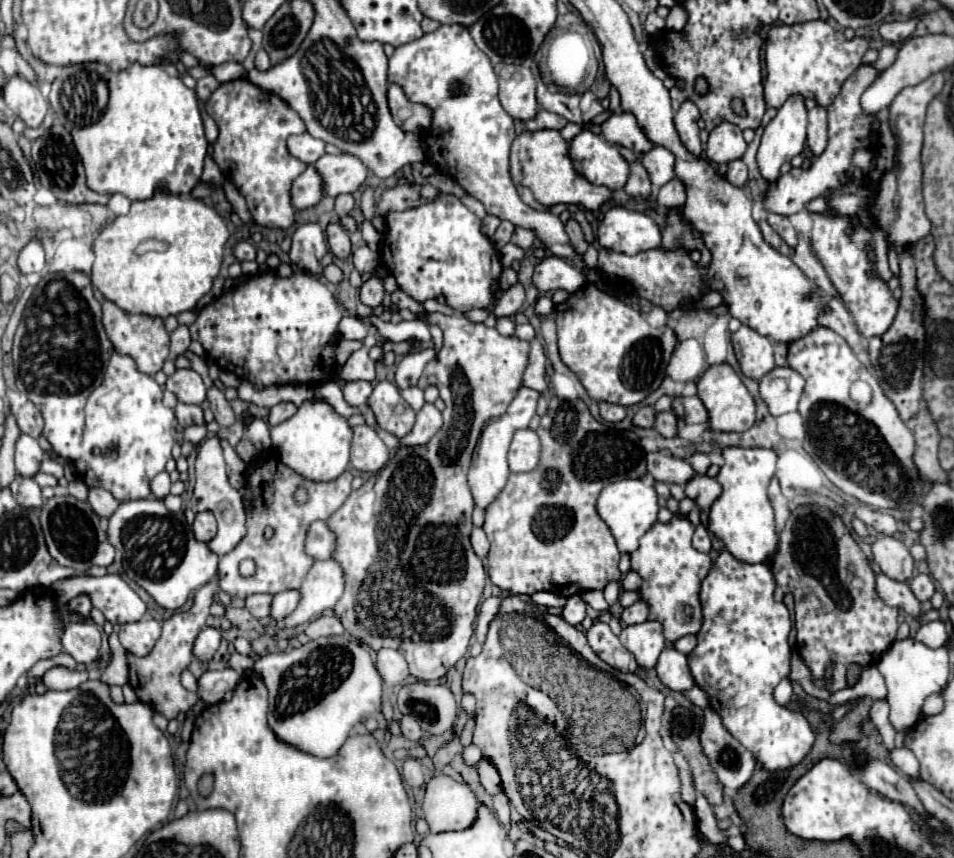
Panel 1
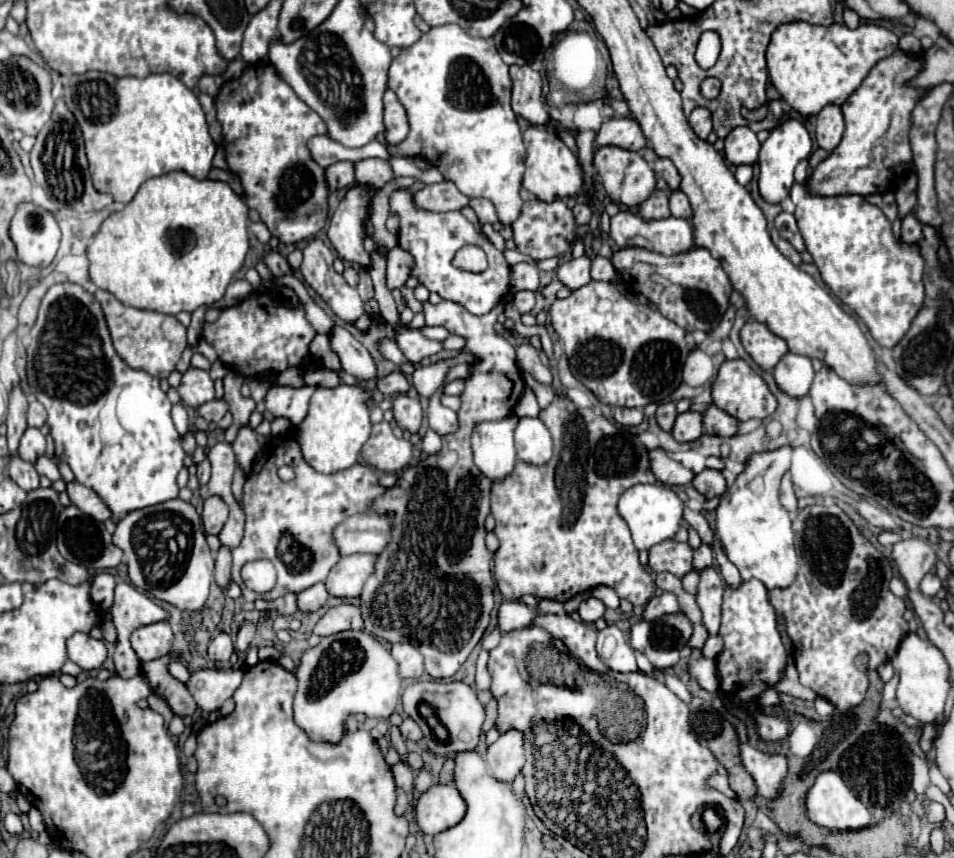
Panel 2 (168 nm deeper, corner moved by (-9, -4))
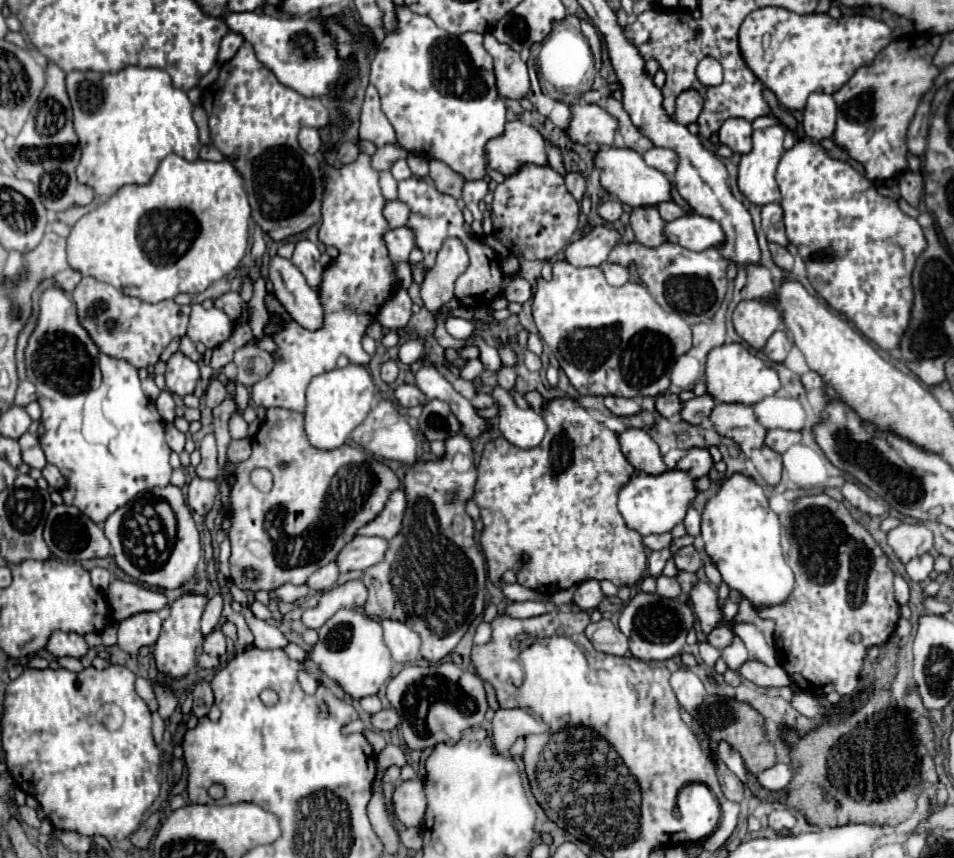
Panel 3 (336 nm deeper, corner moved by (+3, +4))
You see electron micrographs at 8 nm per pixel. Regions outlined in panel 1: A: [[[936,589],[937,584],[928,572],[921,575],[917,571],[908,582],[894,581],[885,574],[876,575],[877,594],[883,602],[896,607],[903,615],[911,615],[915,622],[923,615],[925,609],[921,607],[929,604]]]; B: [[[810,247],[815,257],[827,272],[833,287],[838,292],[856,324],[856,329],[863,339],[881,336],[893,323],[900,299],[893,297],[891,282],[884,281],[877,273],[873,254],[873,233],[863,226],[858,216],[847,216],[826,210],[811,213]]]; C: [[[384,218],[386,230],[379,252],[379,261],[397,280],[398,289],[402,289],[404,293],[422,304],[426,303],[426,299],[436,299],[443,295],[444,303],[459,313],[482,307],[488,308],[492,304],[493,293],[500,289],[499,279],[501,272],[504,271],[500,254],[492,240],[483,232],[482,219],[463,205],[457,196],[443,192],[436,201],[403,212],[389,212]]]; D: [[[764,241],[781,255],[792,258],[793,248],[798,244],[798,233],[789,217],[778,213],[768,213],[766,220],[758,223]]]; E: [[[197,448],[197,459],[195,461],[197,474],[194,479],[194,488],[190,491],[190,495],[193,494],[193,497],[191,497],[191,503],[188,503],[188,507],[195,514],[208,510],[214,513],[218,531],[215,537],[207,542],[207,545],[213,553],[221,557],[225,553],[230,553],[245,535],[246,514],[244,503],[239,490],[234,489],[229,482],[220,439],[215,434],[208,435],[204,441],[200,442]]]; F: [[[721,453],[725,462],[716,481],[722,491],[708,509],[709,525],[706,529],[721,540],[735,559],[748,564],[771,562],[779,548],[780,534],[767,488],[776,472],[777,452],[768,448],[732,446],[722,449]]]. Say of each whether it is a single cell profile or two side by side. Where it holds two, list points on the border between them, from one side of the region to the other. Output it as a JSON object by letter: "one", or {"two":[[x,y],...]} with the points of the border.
{"A":{"two":[[908,582],[912,594],[924,603]]},"B":"one","C":"one","D":{"two":[[766,219],[768,224],[792,248]]},"E":"one","F":"one"}

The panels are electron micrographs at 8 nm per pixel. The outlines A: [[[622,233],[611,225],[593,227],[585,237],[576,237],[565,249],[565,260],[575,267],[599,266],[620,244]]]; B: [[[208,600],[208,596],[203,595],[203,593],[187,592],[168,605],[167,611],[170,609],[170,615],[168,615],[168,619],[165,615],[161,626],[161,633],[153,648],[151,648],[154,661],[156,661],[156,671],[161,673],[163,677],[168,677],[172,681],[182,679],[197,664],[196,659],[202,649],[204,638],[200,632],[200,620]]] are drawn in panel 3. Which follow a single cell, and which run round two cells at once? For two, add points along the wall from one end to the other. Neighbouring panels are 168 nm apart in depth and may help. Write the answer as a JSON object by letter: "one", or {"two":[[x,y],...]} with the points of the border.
{"A":"one","B":"one"}

